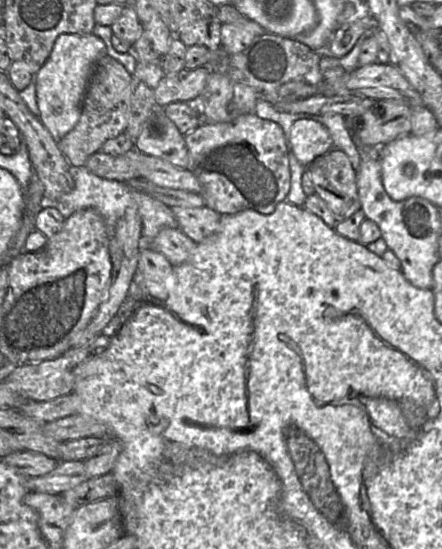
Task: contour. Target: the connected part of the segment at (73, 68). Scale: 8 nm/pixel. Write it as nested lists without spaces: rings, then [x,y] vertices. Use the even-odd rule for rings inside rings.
[[[93,33],[60,34],[55,40],[50,56],[34,75],[39,119],[56,142],[78,123],[94,66],[105,54],[107,54],[105,42]]]

